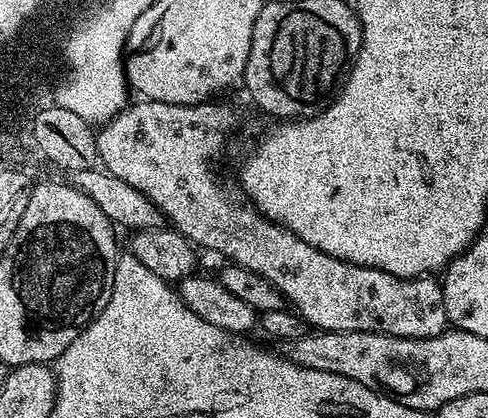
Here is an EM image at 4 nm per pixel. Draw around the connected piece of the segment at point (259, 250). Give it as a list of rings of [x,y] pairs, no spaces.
[[[138,99],[127,104],[116,117],[111,117],[97,130],[98,161],[101,168],[122,179],[129,187],[142,192],[162,213],[173,228],[189,239],[199,250],[211,249],[227,262],[248,268],[263,276],[283,294],[289,308],[297,313],[307,326],[323,333],[336,331],[368,331],[387,333],[393,337],[428,339],[448,328],[444,311],[444,291],[437,276],[397,277],[383,269],[364,267],[336,259],[292,235],[283,225],[270,221],[237,192],[229,193],[214,170],[214,160],[222,153],[238,117],[226,105],[214,105],[213,100],[200,105],[173,105],[159,101]]]

